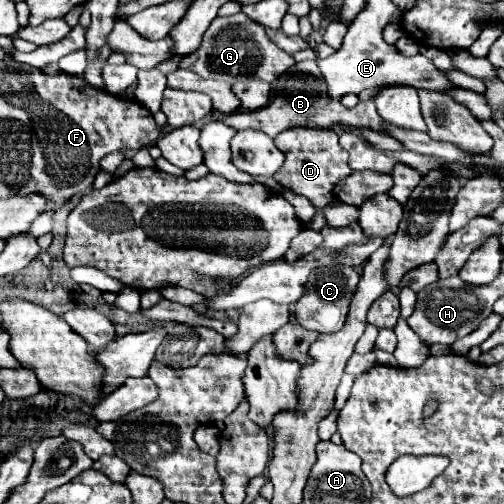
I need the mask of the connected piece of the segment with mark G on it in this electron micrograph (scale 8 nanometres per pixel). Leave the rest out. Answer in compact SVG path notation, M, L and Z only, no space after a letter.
M239 12L235 16L217 16L209 30L203 36L203 44L195 54L189 54L181 60L181 68L191 70L195 74L199 74L201 78L209 78L213 76L215 80L229 80L229 82L237 82L243 78L243 74L253 74L257 80L265 80L265 82L273 82L277 80L281 74L285 74L295 60L285 54L281 48L277 48L267 36L263 26L259 26L253 20L245 22L245 14Z

